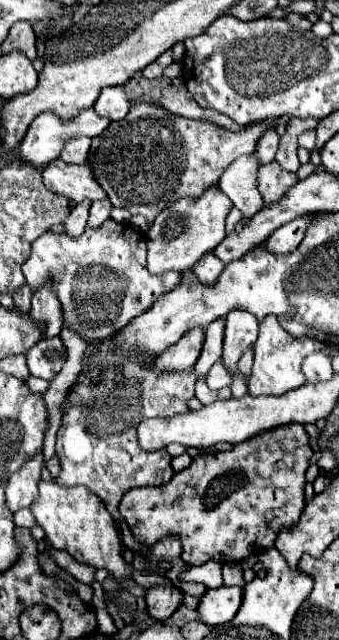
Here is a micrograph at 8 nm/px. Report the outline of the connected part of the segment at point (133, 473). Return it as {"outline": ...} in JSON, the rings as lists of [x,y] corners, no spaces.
{"outline":[[[90,342],[82,356],[82,370],[78,372],[76,384],[66,392],[62,426],[56,440],[56,456],[60,458],[62,472],[56,478],[56,484],[62,486],[86,486],[90,488],[108,508],[116,520],[122,542],[134,554],[142,554],[146,560],[160,564],[172,562],[180,556],[178,538],[162,538],[152,546],[142,546],[126,526],[126,520],[118,512],[122,496],[136,486],[162,486],[170,482],[174,470],[170,468],[170,454],[166,450],[144,452],[136,442],[136,428],[146,418],[168,418],[182,412],[188,412],[188,400],[194,398],[194,384],[198,380],[196,372],[178,370],[178,372],[156,372],[156,366],[136,366],[132,358],[116,358],[108,352],[108,362],[100,374],[100,380],[94,382],[88,378],[90,366],[98,364],[98,346],[100,342]]]}

